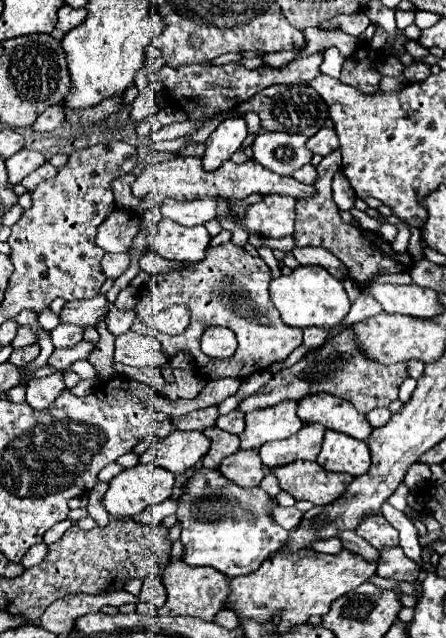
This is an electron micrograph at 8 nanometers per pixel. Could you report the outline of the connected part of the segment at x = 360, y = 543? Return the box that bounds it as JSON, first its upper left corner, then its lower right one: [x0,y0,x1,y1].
[339,531,379,561]

